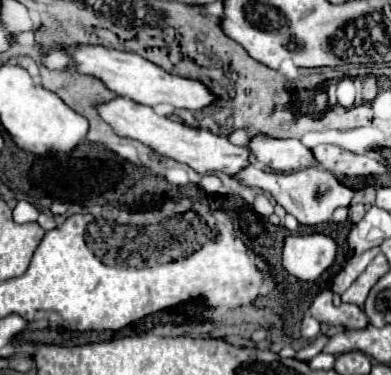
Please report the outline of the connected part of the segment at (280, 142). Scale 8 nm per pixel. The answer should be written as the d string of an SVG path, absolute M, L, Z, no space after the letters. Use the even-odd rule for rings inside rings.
M261 132L249 140L249 148L259 164L275 172L293 172L301 168L303 160L313 160L311 150L295 138L271 138Z

